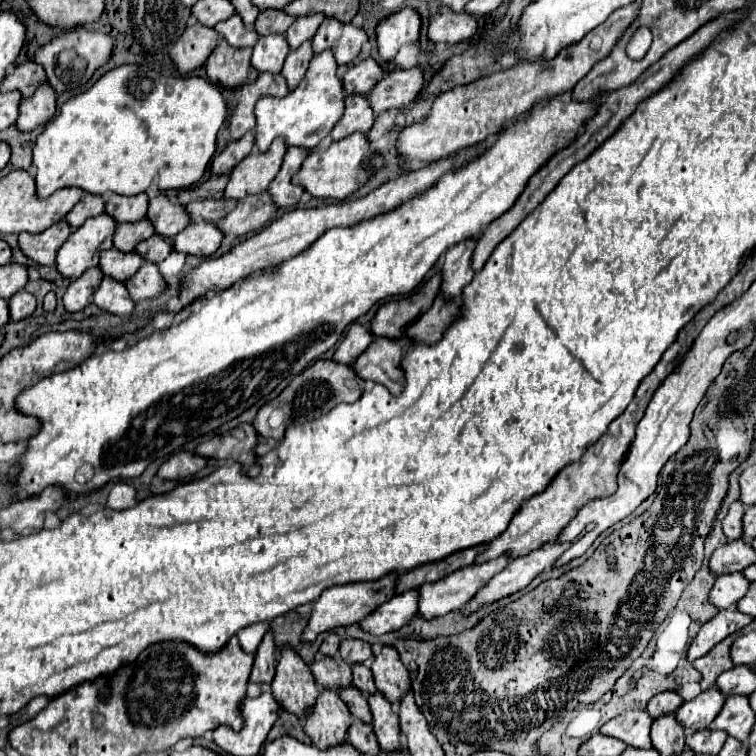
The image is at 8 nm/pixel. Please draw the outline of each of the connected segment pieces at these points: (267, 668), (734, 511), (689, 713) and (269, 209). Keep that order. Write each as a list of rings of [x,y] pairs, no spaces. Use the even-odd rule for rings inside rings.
[[[268,630],[260,648],[254,654],[254,666],[252,666],[250,680],[270,684],[274,678],[274,670],[276,670],[276,644],[274,644],[274,632]]]
[[[734,502],[722,520],[722,532],[726,534],[728,540],[742,538],[742,516],[744,516],[742,502]]]
[[[710,688],[702,692],[698,698],[694,698],[692,702],[682,704],[676,710],[676,720],[686,730],[704,730],[718,716],[722,704],[724,704],[722,692],[718,692],[718,688]]]
[[[262,192],[258,196],[242,198],[236,208],[228,216],[224,216],[216,226],[222,230],[224,236],[232,234],[236,238],[242,238],[266,226],[266,222],[276,218],[276,212],[278,208],[270,202],[268,192]]]

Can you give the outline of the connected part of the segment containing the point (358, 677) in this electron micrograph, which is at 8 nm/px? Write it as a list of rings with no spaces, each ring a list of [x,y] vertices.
[[[354,664],[354,666],[352,666],[352,672],[354,672],[354,686],[356,686],[358,690],[362,690],[364,694],[368,692],[368,696],[376,692],[376,684],[374,684],[372,672],[370,672],[366,666]]]

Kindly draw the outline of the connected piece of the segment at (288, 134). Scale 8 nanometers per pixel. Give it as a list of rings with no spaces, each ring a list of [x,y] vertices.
[[[322,52],[310,60],[310,68],[298,84],[296,90],[292,90],[284,98],[272,98],[264,96],[258,100],[254,112],[256,112],[256,128],[254,128],[254,144],[258,152],[266,152],[274,138],[284,138],[286,146],[298,146],[306,150],[314,150],[322,138],[330,134],[334,124],[342,118],[344,112],[344,90],[342,82],[336,76],[336,62],[332,52]]]

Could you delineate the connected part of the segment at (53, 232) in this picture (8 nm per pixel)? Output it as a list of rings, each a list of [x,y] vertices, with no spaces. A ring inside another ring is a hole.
[[[62,220],[40,234],[28,234],[28,232],[18,234],[18,246],[24,256],[42,266],[48,266],[56,262],[56,252],[66,242],[70,232],[72,228],[68,226],[66,220]]]

